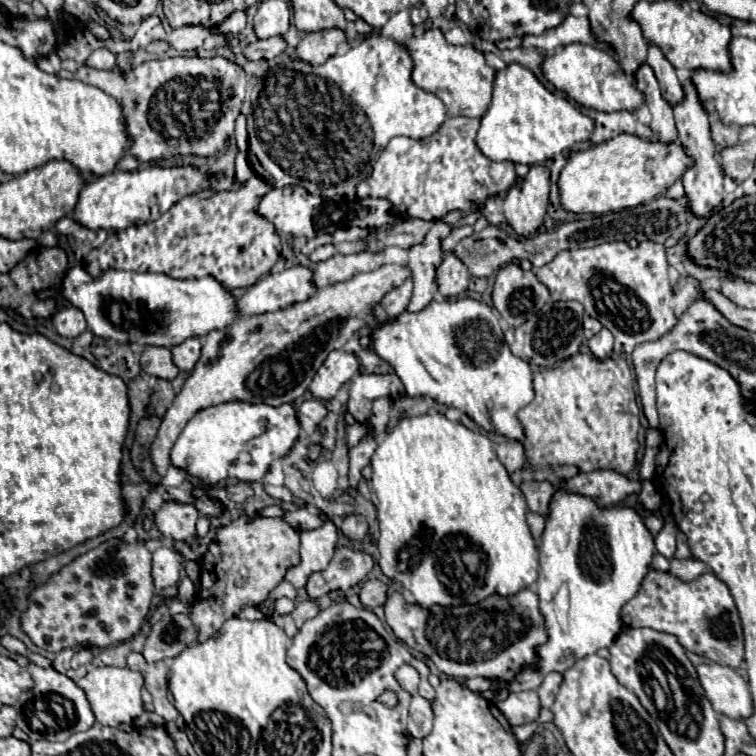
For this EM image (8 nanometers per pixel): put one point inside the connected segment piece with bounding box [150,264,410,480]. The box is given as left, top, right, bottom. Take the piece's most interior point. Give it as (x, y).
(272, 358)

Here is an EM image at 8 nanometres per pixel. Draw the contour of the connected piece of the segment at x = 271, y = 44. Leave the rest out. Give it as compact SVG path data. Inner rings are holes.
M274 36L274 38L266 38L266 40L256 40L254 44L248 44L244 54L248 60L272 60L278 54L282 54L288 48L288 44L284 42L282 36Z

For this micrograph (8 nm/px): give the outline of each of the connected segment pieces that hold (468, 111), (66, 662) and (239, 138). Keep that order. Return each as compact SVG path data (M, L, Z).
M438 28L426 30L422 36L414 36L406 42L408 52L414 60L412 80L426 92L436 94L448 108L448 116L472 116L482 118L492 100L492 88L496 70L486 64L482 52L474 46L452 46L444 40L444 34Z
M70 648L70 650L62 650L62 652L58 652L56 658L54 658L54 662L52 662L52 668L64 674L64 672L70 668L70 658L72 658L72 654L74 654L72 648Z
M238 118L238 120L236 120L236 132L234 132L234 138L236 138L238 150L240 150L240 152L246 152L246 150L248 150L248 132L246 132L246 118Z

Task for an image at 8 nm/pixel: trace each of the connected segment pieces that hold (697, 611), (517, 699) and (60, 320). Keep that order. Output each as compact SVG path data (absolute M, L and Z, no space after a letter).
M650 570L642 582L640 592L624 604L622 622L628 628L648 626L674 634L686 650L730 668L738 668L744 660L744 638L738 610L728 586L712 572L700 576L700 580L694 580L692 584L684 584L670 572Z
M510 692L506 700L496 700L494 704L500 708L500 712L508 718L512 726L532 722L540 712L536 692Z
M64 308L52 316L54 328L60 336L64 338L76 338L86 330L86 320L84 314L78 308Z

